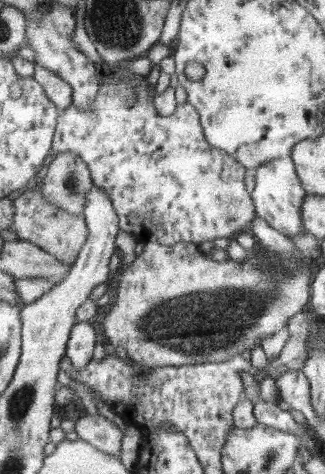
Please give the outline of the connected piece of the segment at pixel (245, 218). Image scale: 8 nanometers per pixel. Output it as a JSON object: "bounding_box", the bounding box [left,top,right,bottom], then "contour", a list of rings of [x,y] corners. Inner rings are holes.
{"bounding_box":[54,72,256,245],"contour":[[[105,72],[104,80],[100,84],[100,90],[96,97],[95,103],[92,103],[91,109],[81,109],[78,106],[71,104],[67,109],[63,109],[59,114],[58,127],[54,135],[54,151],[56,155],[61,152],[74,151],[78,153],[83,160],[90,166],[94,184],[97,184],[99,189],[105,189],[107,195],[111,199],[111,203],[115,207],[115,211],[119,214],[119,229],[120,231],[131,231],[133,237],[138,242],[142,243],[159,243],[161,245],[176,245],[182,242],[190,242],[197,245],[202,245],[204,242],[215,241],[215,239],[234,239],[241,233],[250,232],[254,223],[256,206],[252,193],[245,189],[245,177],[247,177],[247,169],[243,163],[239,163],[231,154],[228,154],[222,149],[216,148],[207,141],[204,127],[200,118],[199,110],[191,103],[183,103],[173,116],[161,117],[158,114],[154,104],[155,90],[149,90],[149,83],[145,82],[146,76],[143,76],[143,81],[139,86],[133,88],[131,84],[127,84],[127,79],[131,77],[113,77],[112,74]]]}

